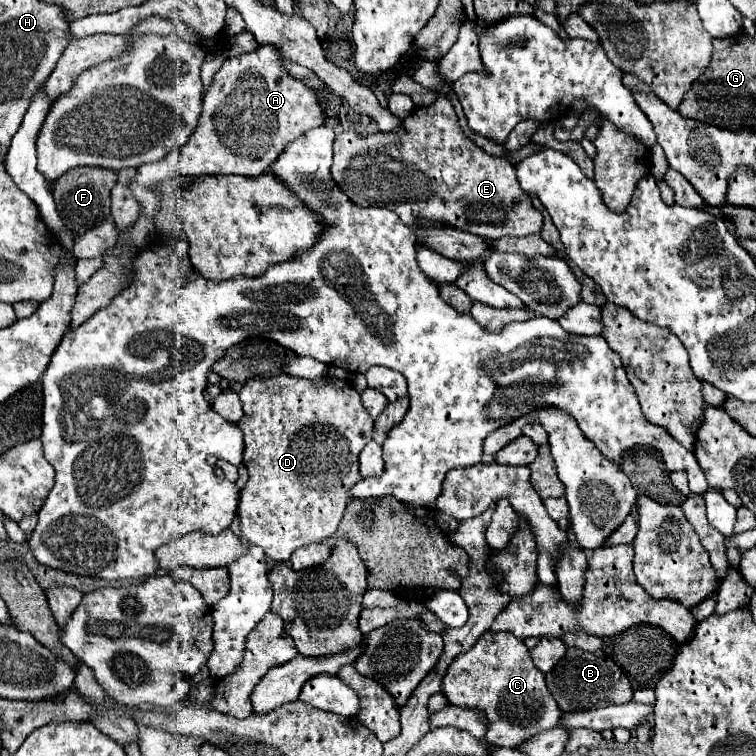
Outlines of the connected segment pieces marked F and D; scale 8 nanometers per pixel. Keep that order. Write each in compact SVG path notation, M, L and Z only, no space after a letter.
M76 167L62 177L52 187L56 207L66 227L76 235L86 233L88 229L110 219L110 189L116 185L116 171L100 167Z
M292 375L248 379L240 391L240 401L244 405L244 417L238 427L244 433L244 465L250 475L246 487L240 491L240 529L244 539L262 547L272 561L286 563L296 549L320 543L338 529L350 499L348 489L360 479L358 455L372 439L374 421L364 409L354 385L334 377L312 381Z

